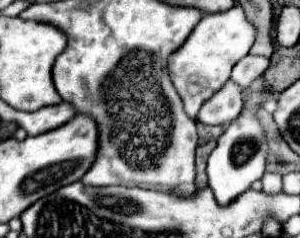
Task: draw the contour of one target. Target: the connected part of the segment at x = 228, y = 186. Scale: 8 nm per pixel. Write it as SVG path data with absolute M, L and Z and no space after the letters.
M263 87L257 93L251 93L247 99L247 105L243 107L243 113L231 123L231 127L217 139L217 147L207 159L207 175L209 175L209 187L215 195L215 201L219 205L233 203L243 191L251 189L251 185L263 177L265 173L265 157L267 157L267 141L263 137L263 129L259 121L255 119L253 111L267 99L271 93Z

